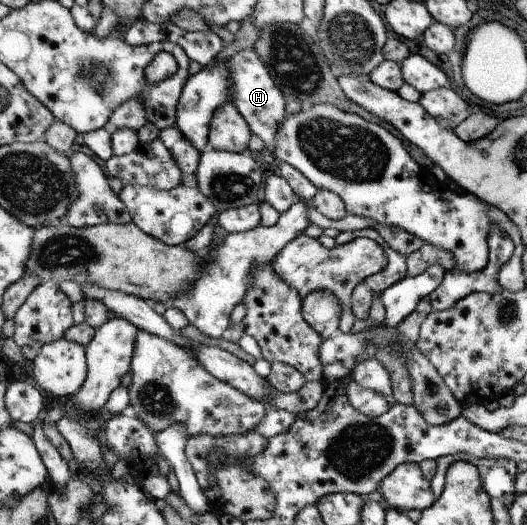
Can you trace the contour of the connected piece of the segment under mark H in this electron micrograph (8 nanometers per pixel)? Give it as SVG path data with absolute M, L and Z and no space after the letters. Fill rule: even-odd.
M243 49L226 60L231 71L231 82L229 99L236 105L237 110L245 116L246 123L250 129L264 141L265 147L273 152L274 140L277 129L286 117L286 97L283 91L272 81L264 62L254 49Z

